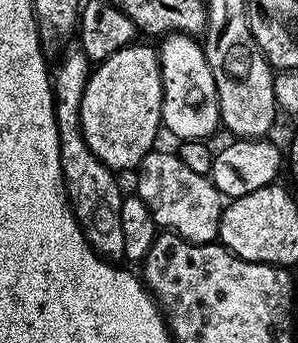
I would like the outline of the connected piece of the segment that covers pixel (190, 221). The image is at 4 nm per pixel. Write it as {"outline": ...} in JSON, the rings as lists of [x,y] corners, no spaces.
{"outline":[[[160,149],[149,151],[144,155],[143,161],[137,168],[136,175],[137,187],[135,187],[135,193],[147,204],[152,219],[156,221],[158,228],[168,229],[195,244],[212,243],[219,237],[218,227],[221,224],[221,215],[225,208],[223,196],[208,176],[192,172],[177,157],[176,152],[160,151]]]}

